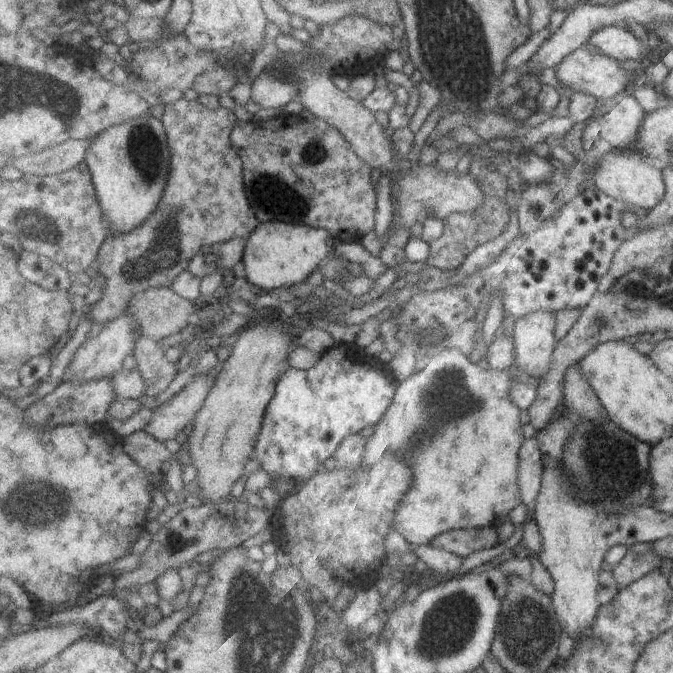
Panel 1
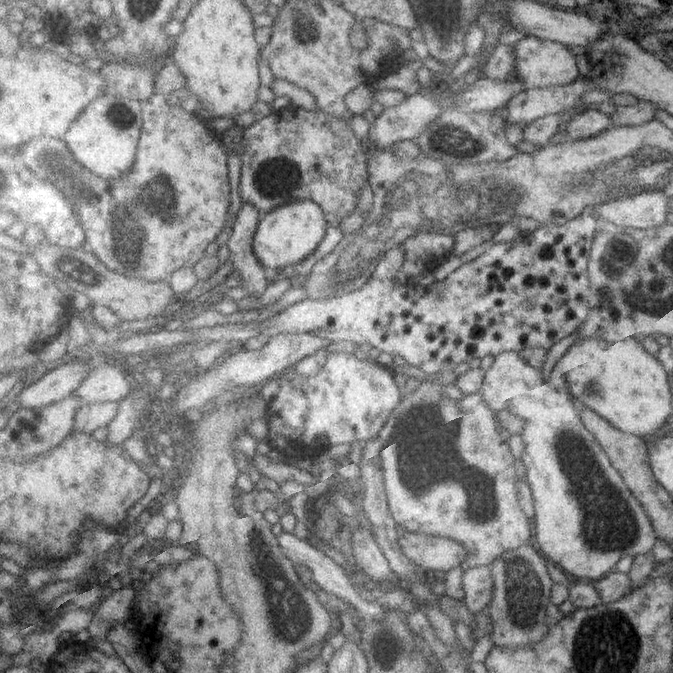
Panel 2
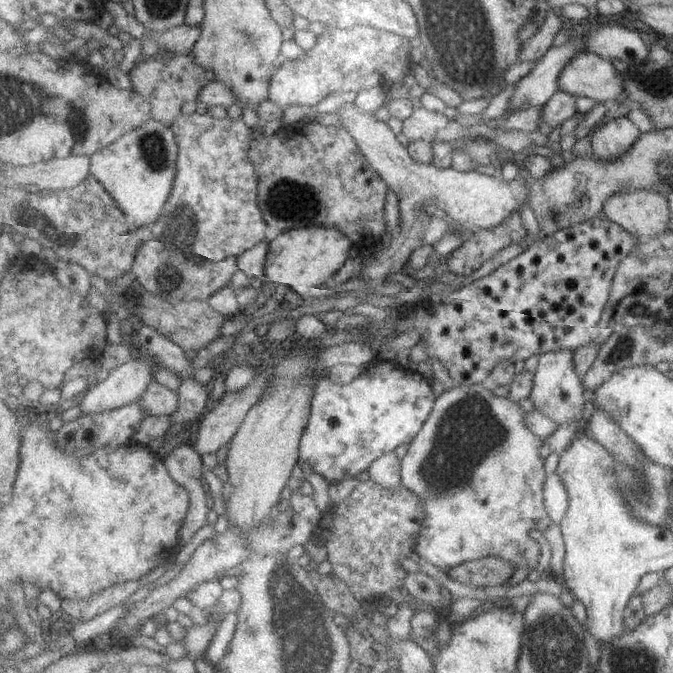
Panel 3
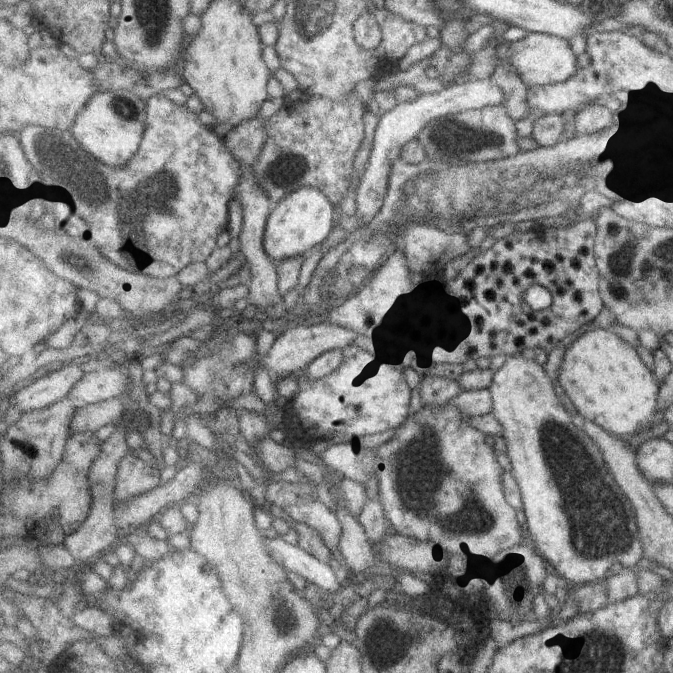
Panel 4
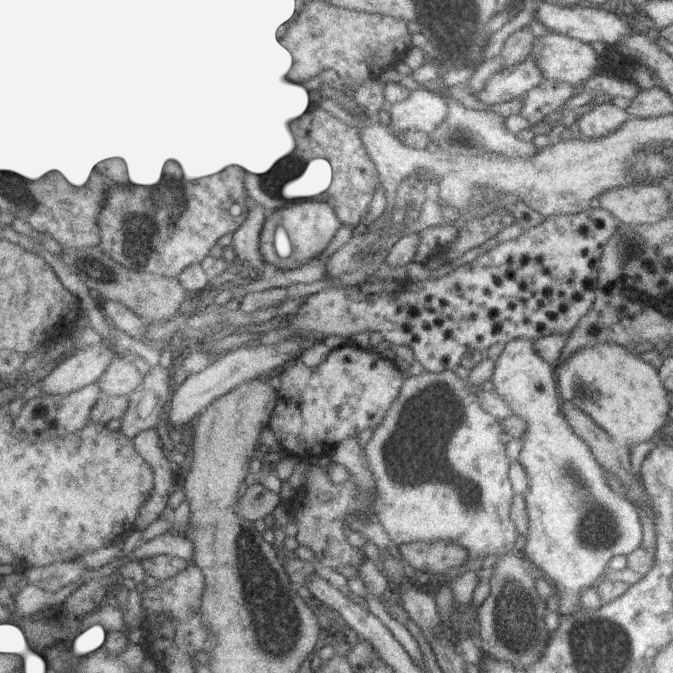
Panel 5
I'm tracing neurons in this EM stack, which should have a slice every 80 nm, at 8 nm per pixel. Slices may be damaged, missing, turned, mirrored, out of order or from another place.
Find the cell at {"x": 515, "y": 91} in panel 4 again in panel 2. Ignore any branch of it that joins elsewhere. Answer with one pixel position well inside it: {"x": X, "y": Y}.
{"x": 501, "y": 67}

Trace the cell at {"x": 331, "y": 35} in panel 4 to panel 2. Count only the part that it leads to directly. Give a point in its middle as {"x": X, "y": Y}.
{"x": 309, "y": 47}

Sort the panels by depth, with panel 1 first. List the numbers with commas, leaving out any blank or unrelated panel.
1, 3, 5, 2, 4

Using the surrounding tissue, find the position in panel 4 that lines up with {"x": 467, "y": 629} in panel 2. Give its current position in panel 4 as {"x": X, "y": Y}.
{"x": 458, "y": 634}

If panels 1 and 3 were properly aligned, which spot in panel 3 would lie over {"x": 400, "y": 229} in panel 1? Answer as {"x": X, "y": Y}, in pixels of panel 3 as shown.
{"x": 417, "y": 237}

